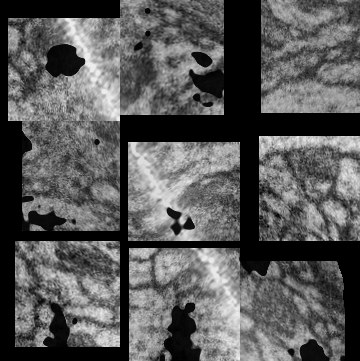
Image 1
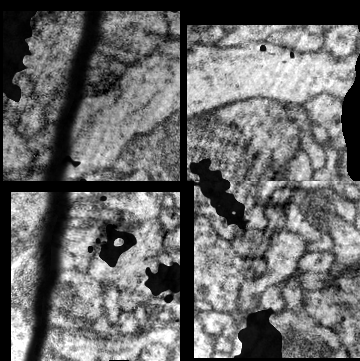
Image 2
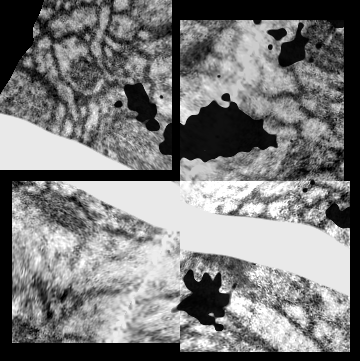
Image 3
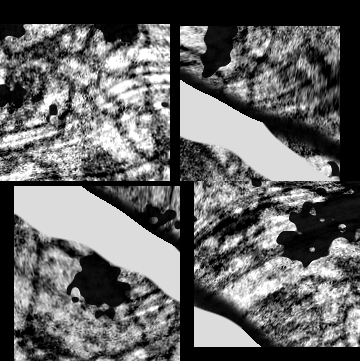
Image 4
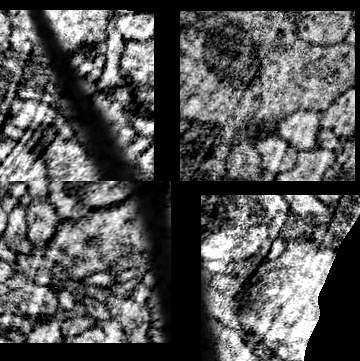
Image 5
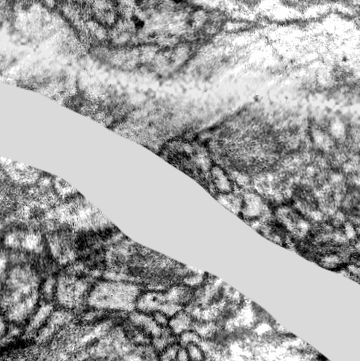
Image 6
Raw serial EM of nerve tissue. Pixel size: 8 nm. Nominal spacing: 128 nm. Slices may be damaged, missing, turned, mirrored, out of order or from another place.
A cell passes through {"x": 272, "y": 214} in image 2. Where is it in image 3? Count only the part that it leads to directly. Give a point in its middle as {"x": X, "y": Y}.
{"x": 90, "y": 125}

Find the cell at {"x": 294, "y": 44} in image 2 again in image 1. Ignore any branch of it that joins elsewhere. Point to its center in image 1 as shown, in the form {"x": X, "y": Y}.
{"x": 352, "y": 72}

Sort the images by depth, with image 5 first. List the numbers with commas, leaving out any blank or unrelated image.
5, 6, 3, 4, 1, 2

